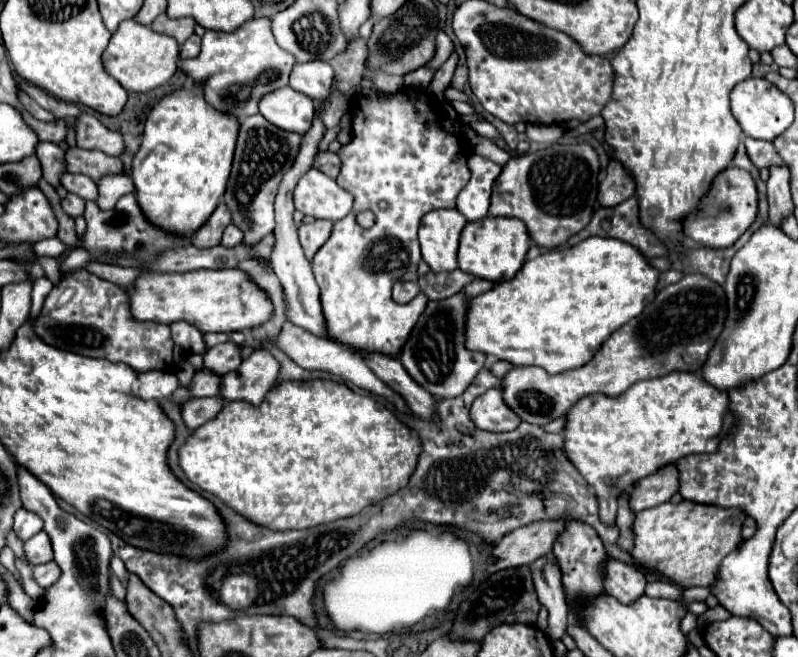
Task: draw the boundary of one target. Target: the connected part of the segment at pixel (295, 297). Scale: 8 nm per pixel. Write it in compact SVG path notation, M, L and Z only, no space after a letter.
M314 118L314 124L312 128L304 134L304 140L302 140L302 146L300 146L300 152L296 156L296 162L294 166L284 174L282 182L280 182L280 190L278 190L278 200L276 200L276 228L274 228L274 250L272 250L272 268L276 272L276 276L280 278L282 286L284 286L284 292L286 292L286 302L288 302L288 320L316 336L326 336L328 340L330 334L326 334L326 322L324 322L324 312L322 312L322 306L320 306L320 288L316 286L316 280L314 280L314 274L312 274L312 266L310 262L304 258L304 252L302 252L302 246L298 242L298 228L296 228L296 222L292 218L294 214L294 204L292 204L292 192L294 192L294 186L296 182L300 180L302 174L306 174L314 162L314 154L318 152L318 142L324 134L324 124Z

